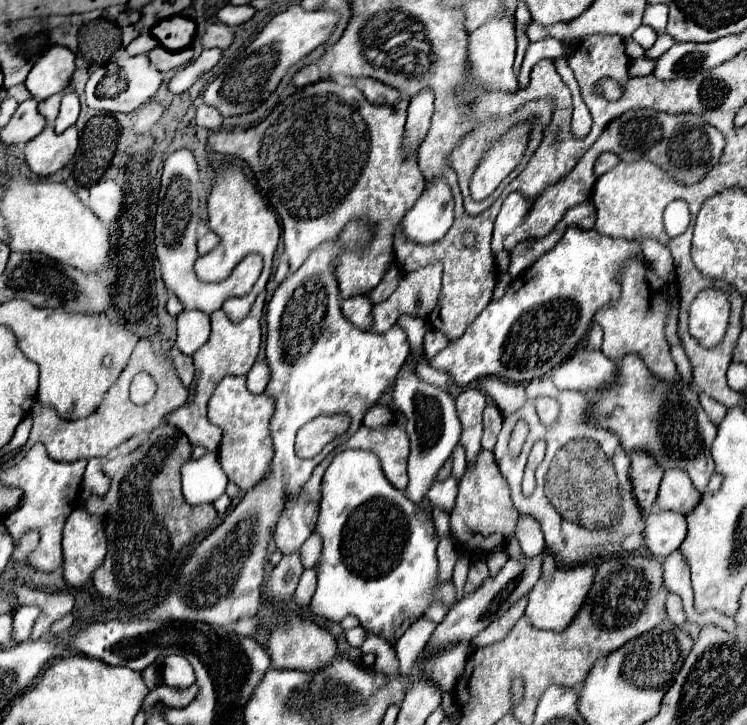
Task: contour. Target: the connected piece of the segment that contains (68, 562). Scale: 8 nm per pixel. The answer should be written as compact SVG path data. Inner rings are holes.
M83 506L75 508L63 528L63 572L71 586L89 582L93 568L105 558L105 530Z

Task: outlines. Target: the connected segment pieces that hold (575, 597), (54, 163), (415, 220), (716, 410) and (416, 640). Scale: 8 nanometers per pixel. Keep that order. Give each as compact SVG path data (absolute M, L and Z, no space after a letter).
M545 556L545 572L541 574L539 582L529 592L529 604L525 616L531 620L535 628L563 632L573 618L577 616L579 608L583 606L595 578L595 566L575 566L575 568L557 568L553 558Z
M47 126L37 138L27 142L25 160L37 176L49 176L61 170L75 154L79 144L77 128L67 128L63 134L55 134L51 126Z
M445 180L425 188L417 204L403 218L403 232L411 240L437 242L453 224L453 194Z
M703 392L699 394L699 398L701 398L701 406L705 408L707 416L709 416L715 424L721 424L721 420L723 420L723 418L725 418L725 414L727 414L727 406L719 404L719 402L717 402L717 400L713 400L711 396L705 396Z
M423 614L423 616L421 616L419 620L415 620L413 626L399 638L395 652L397 652L397 658L399 658L399 662L401 662L401 668L399 668L401 674L409 674L409 672L413 670L413 664L417 662L417 658L419 658L419 654L423 652L425 644L429 642L429 636L433 634L435 626L437 626L437 624L431 622L431 620Z

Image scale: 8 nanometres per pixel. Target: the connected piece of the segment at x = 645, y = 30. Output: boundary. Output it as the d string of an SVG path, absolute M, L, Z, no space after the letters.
M641 25L633 32L633 40L637 40L645 50L649 50L654 45L655 40L657 40L657 34L653 32L653 28Z

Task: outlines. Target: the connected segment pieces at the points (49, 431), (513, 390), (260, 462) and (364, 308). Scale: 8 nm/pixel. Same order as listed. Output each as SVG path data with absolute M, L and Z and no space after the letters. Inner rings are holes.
M139 340L137 346L135 346L135 350L133 350L133 354L131 354L129 364L121 372L121 376L115 380L115 384L105 392L101 406L91 416L87 416L83 420L71 422L71 420L59 418L53 410L41 408L41 404L35 402L35 406L31 410L31 416L33 416L35 422L33 422L33 430L31 430L29 442L13 458L13 462L17 458L21 458L35 442L43 442L45 448L47 448L47 452L49 452L49 456L53 460L59 460L59 462L75 462L75 460L81 460L81 458L103 458L113 448L117 448L119 444L127 442L135 434L151 432L157 426L161 426L165 422L165 418L173 410L177 410L179 406L183 406L185 402L187 402L187 388L183 388L183 384L179 382L173 366L171 366L171 362L167 358L163 358L163 356L157 356L153 352L149 340ZM137 372L147 372L151 378L155 378L155 384L157 384L155 396L147 404L143 404L143 406L137 406L137 404L133 404L129 400L129 382L131 382L131 378Z
M491 376L483 378L481 390L499 406L503 416L513 414L527 400L525 386L521 386L521 384L507 384L507 382L501 382L499 378L491 378Z
M225 376L209 398L209 422L223 430L223 442L219 450L221 468L225 470L227 478L241 490L247 490L253 484L261 482L269 472L269 464L273 458L269 422L273 418L273 412L273 400L265 394L251 394L245 386L243 376Z
M353 296L353 298L347 298L341 302L343 316L361 330L369 330L373 324L371 308L373 308L373 304L365 296Z

